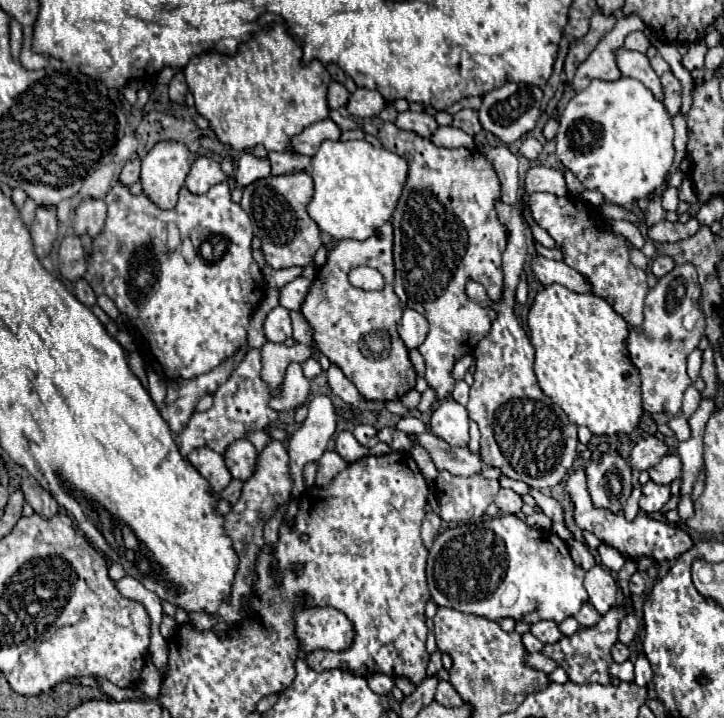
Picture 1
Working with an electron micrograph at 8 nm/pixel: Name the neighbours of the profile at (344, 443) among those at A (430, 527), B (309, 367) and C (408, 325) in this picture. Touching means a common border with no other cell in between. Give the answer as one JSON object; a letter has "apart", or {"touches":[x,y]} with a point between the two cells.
{"A":"apart","B":"apart","C":"apart"}

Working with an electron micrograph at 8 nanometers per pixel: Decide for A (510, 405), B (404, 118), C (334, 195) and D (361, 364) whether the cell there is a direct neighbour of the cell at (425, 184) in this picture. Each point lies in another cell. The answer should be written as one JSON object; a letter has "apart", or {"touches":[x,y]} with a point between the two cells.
{"A":{"touches":[504,250]},"B":{"touches":[410,130]},"C":{"touches":[407,175]},"D":{"touches":[394,266]}}

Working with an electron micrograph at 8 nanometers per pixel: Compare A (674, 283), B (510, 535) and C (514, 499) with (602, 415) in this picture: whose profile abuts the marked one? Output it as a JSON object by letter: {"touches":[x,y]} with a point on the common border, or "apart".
{"A":{"touches":[637,370]},"B":"apart","C":"apart"}

